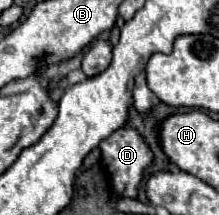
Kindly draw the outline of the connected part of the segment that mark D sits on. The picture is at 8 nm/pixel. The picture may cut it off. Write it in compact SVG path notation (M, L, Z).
M122 127L100 143L100 153L112 191L120 197L136 199L144 171L154 163L154 153L146 139L136 129Z

